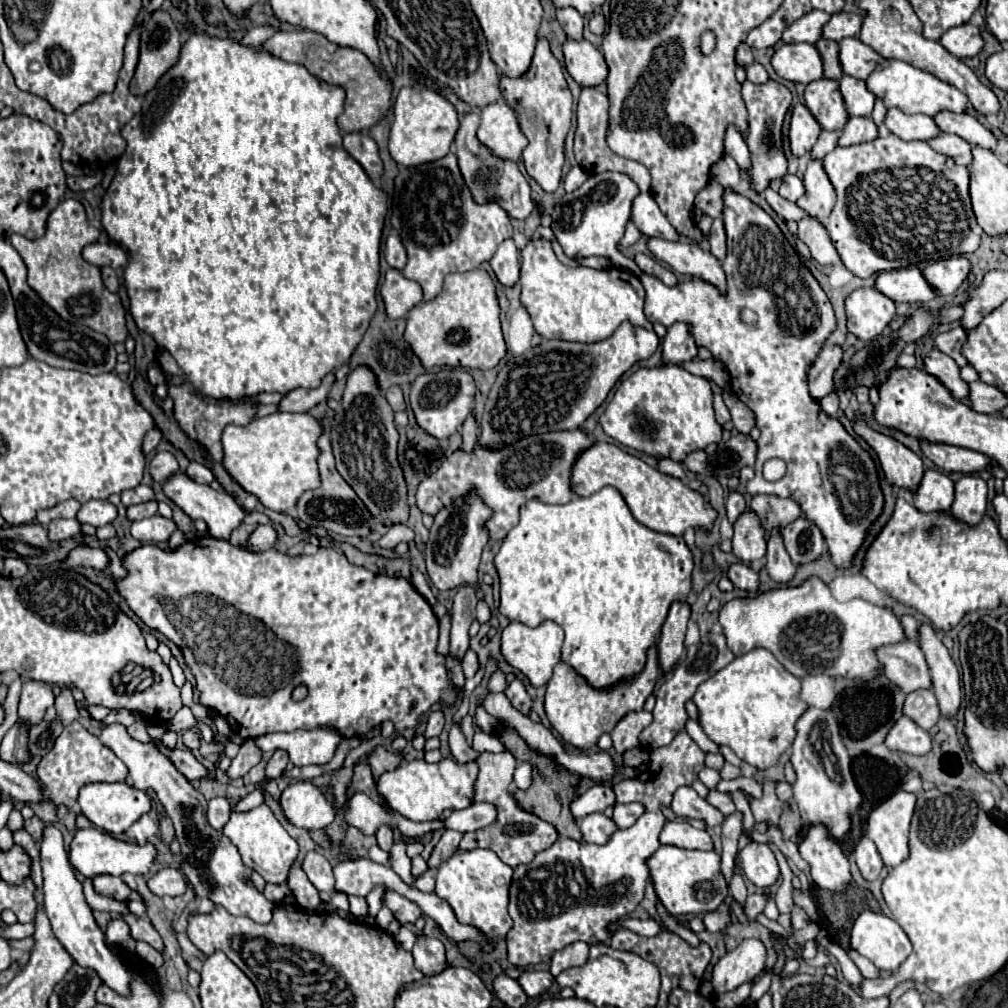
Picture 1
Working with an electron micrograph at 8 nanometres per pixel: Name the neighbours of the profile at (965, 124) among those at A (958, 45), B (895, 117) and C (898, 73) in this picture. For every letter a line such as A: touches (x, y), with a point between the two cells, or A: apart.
A: apart
B: touches (936, 124)
C: touches (948, 111)

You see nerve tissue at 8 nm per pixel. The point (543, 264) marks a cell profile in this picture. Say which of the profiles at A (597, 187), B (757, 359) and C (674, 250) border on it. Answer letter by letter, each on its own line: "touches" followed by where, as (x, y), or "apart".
A: touches (627, 272)
B: touches (644, 301)
C: apart

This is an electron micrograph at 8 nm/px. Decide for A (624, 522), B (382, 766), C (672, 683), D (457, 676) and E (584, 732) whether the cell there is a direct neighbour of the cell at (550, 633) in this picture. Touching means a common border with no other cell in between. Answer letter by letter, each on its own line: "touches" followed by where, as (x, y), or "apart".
A: touches (541, 623)
B: apart
C: apart
D: apart
E: touches (552, 672)

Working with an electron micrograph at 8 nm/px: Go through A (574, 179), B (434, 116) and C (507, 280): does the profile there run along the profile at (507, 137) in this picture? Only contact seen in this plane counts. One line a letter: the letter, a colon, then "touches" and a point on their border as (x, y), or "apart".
A: apart
B: apart
C: apart

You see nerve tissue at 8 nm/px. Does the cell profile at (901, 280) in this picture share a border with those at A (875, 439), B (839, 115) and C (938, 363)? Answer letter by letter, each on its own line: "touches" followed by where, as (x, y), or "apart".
A: apart
B: apart
C: apart

